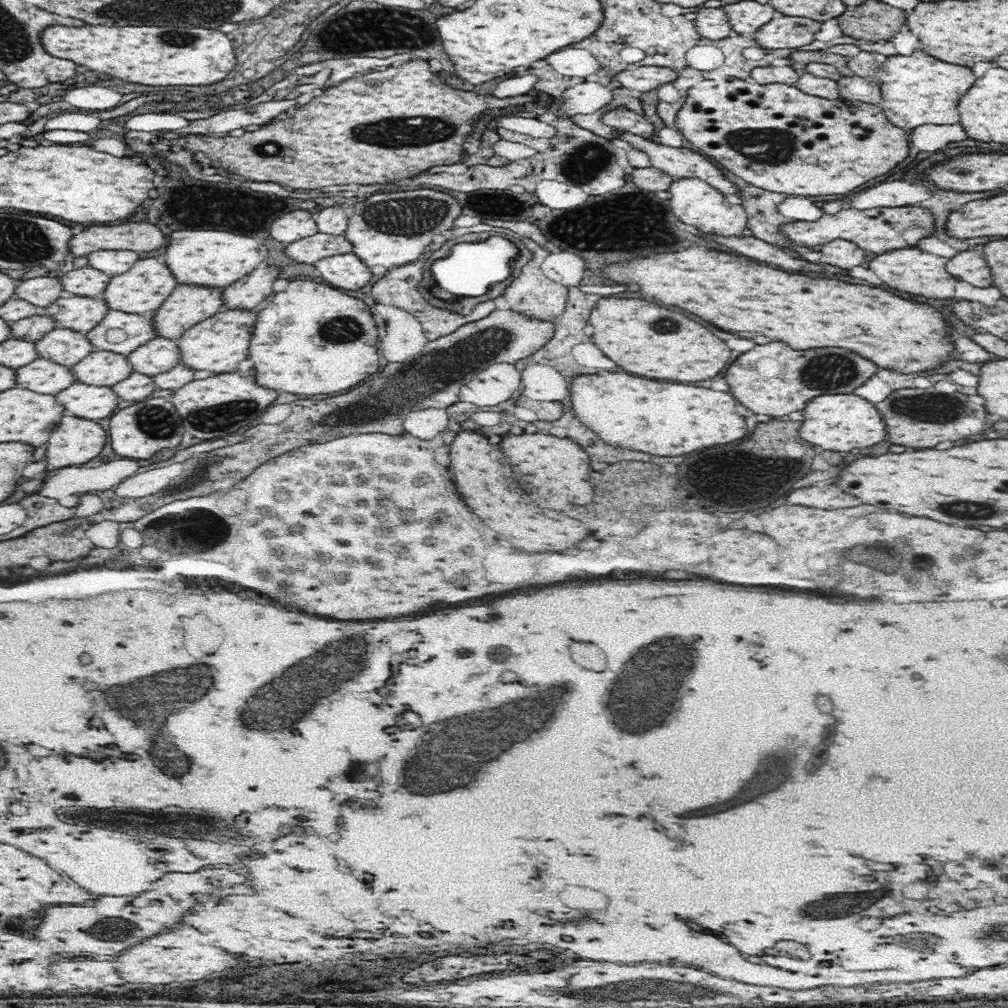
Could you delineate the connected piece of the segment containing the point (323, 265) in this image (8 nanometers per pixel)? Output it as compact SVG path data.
M353 252L328 256L314 265L324 282L340 290L358 290L372 278L369 267Z

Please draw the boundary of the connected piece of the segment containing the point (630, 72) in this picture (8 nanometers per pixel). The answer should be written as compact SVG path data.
M637 65L626 68L614 76L617 86L639 90L641 93L650 92L662 86L674 82L678 73L667 66Z

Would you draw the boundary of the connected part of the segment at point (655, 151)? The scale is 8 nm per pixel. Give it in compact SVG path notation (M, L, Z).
M619 132L617 138L630 144L631 148L642 150L646 153L651 166L669 174L673 179L700 178L710 186L717 187L723 195L738 195L738 186L731 182L722 171L704 155L691 149L670 147L656 143L641 135Z

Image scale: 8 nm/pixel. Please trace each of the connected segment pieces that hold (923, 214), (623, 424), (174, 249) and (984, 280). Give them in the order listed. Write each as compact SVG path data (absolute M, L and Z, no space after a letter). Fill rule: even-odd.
M898 206L898 208L870 208L870 210L840 210L838 214L824 214L816 222L804 222L804 220L791 221L784 224L782 232L800 246L816 246L826 244L836 238L844 238L850 242L856 242L860 248L882 254L886 250L898 250L906 248L908 244L918 242L924 236L934 234L934 216L926 208L919 206Z
M608 372L606 376L576 375L569 383L569 389L572 408L578 420L596 432L604 442L614 446L640 450L656 456L682 456L708 446L728 444L748 434L744 416L736 412L736 400L726 392L630 376L629 372Z
M178 230L170 234L163 257L177 277L178 284L194 283L214 287L227 287L250 271L265 264L268 252L260 240L216 230Z
M966 250L956 254L948 260L946 268L954 274L954 278L970 282L976 288L988 288L992 284L990 268L978 250Z

